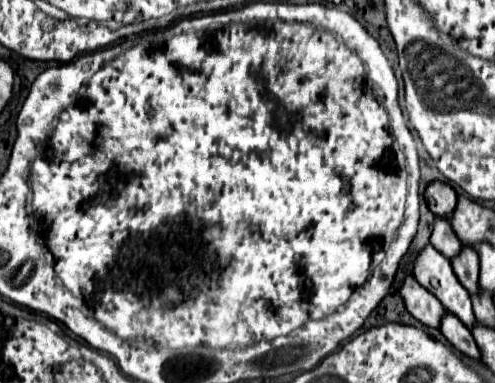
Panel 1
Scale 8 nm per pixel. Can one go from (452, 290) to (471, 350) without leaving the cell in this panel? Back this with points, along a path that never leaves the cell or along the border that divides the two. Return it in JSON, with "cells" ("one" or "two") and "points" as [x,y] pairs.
{"cells":"two","points":[[447,311],[451,315],[456,316],[456,318],[459,318],[460,322],[462,322],[462,324],[464,324],[466,328],[469,328],[472,331]]}

